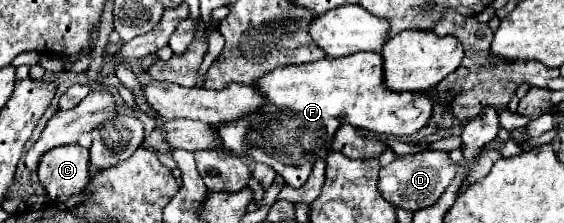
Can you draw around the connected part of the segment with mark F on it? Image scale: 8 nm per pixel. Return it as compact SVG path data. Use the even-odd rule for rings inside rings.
M352 53L348 57L278 67L256 79L256 89L264 97L258 111L232 123L216 125L220 151L238 157L248 155L270 165L292 187L302 187L316 159L324 159L340 125L348 123L374 135L408 137L420 131L432 117L432 99L420 93L394 93L384 87L380 53Z

